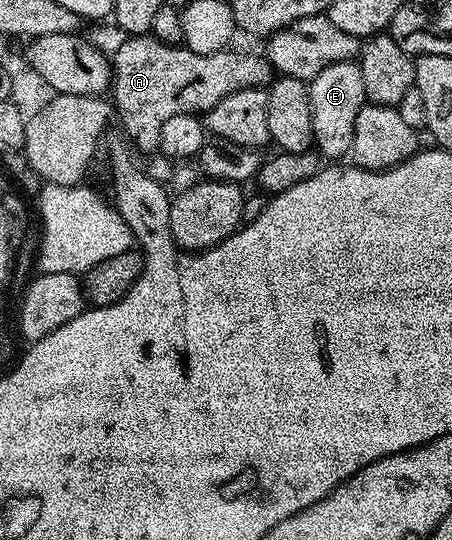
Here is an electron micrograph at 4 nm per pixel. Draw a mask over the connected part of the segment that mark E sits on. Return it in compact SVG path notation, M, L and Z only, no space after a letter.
M358 62L338 63L329 65L329 69L321 69L321 73L317 73L317 77L310 80L309 90L311 93L309 105L315 138L314 150L327 161L342 160L339 159L342 155L350 156L353 145L353 125L367 97Z

